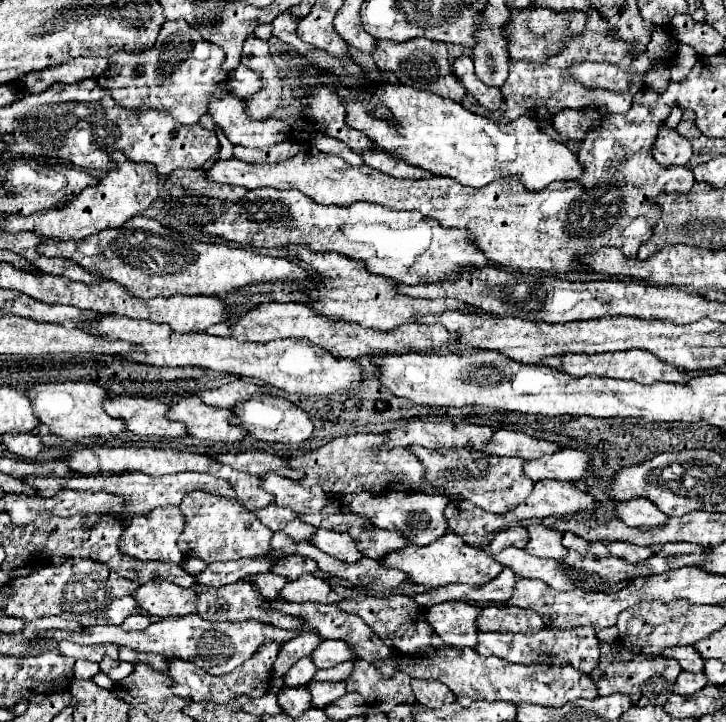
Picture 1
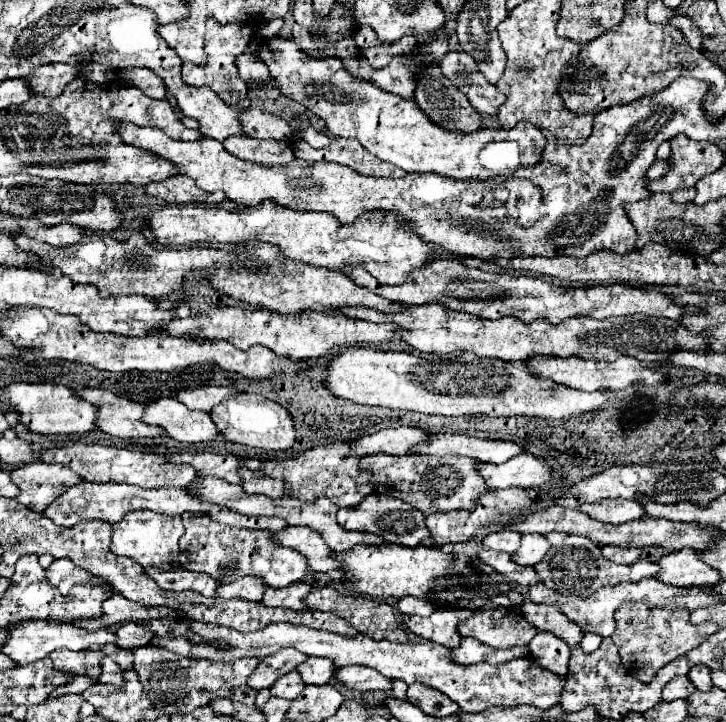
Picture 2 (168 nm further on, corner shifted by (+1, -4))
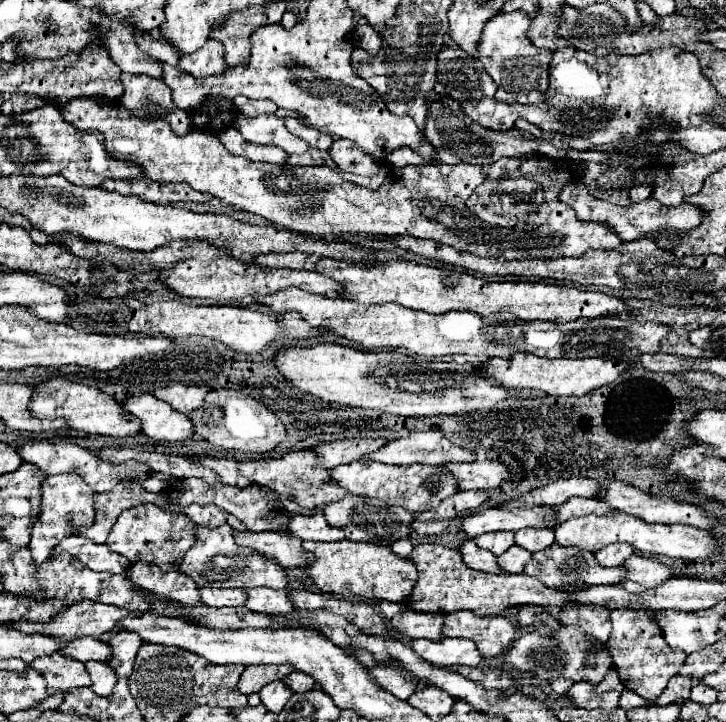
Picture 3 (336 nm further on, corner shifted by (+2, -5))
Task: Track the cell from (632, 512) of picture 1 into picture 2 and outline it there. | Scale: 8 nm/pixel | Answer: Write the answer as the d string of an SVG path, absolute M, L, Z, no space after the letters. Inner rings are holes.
M609 499L609 501L597 501L591 505L581 505L581 511L587 513L589 517L603 521L603 523L627 523L627 521L635 521L639 517L645 517L643 507L639 505L639 501L627 501L627 499Z

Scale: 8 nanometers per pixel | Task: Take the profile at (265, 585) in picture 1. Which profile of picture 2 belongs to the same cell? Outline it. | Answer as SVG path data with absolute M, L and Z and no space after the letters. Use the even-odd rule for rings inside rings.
M241 577L239 581L219 585L217 595L223 599L239 597L239 599L247 599L247 601L261 601L263 589L267 589L267 585L263 581L259 581L259 577Z

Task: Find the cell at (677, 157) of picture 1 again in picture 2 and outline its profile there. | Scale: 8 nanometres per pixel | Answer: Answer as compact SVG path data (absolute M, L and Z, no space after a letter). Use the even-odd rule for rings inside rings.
M657 159L657 161L651 165L651 169L647 171L647 179L649 179L649 181L661 179L661 177L669 171L669 167L671 167L671 159Z

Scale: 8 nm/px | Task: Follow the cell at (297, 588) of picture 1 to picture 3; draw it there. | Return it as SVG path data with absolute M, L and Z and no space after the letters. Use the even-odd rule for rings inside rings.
M270 588L246 590L244 606L252 612L284 614L284 616L294 610L292 602L288 600L288 590L270 590Z

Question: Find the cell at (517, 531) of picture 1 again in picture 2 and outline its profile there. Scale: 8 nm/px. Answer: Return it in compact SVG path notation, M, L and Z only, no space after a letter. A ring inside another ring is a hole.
M497 531L497 533L489 533L483 539L483 545L487 549L495 549L495 551L505 551L505 553L515 553L515 549L519 549L519 541L521 535L515 531Z

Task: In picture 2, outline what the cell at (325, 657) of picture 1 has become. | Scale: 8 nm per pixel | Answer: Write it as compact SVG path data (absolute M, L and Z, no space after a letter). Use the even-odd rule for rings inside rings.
M307 657L305 663L301 663L297 667L297 671L301 673L301 679L305 683L313 683L313 685L325 685L333 679L335 673L335 663L331 659L325 657Z

